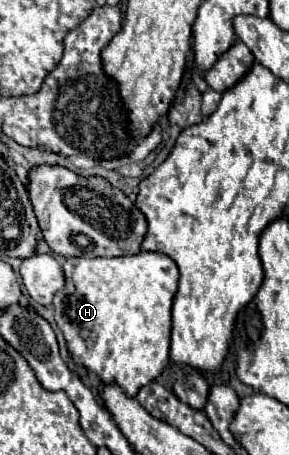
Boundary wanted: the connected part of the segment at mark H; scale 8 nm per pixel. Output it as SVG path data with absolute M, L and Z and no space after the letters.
M142 250L140 254L120 256L120 258L66 258L62 268L66 274L66 286L62 290L58 290L54 296L54 318L56 318L56 324L66 338L68 352L70 352L72 360L76 364L84 366L88 372L94 372L104 384L118 384L126 392L126 396L134 398L142 386L154 382L162 374L162 370L168 366L170 330L172 330L172 302L174 302L174 294L178 290L178 266L176 266L176 262L172 262L172 258L168 258L166 254Z

